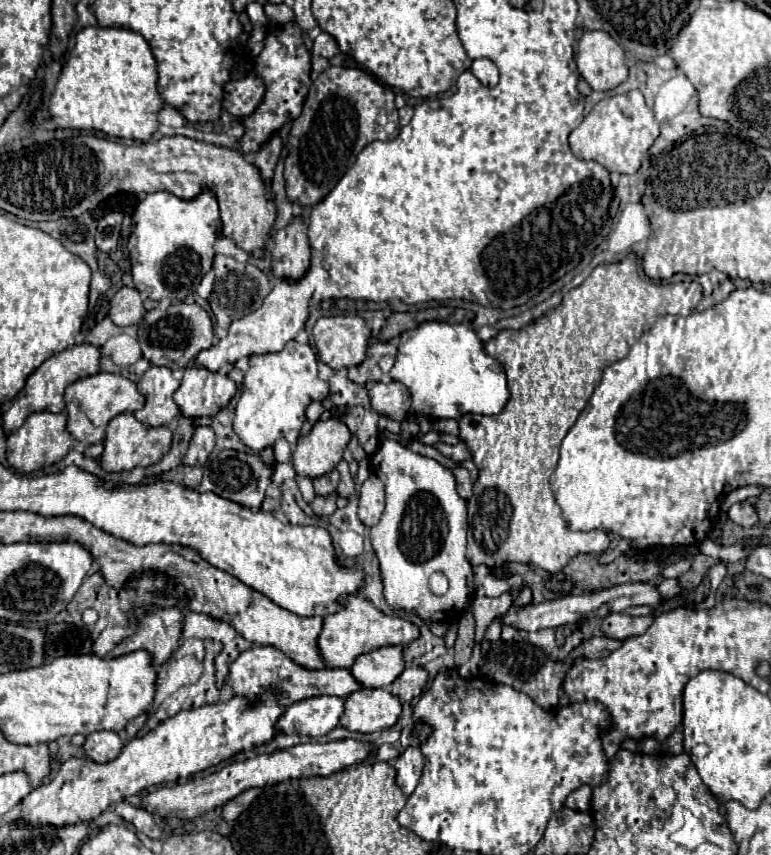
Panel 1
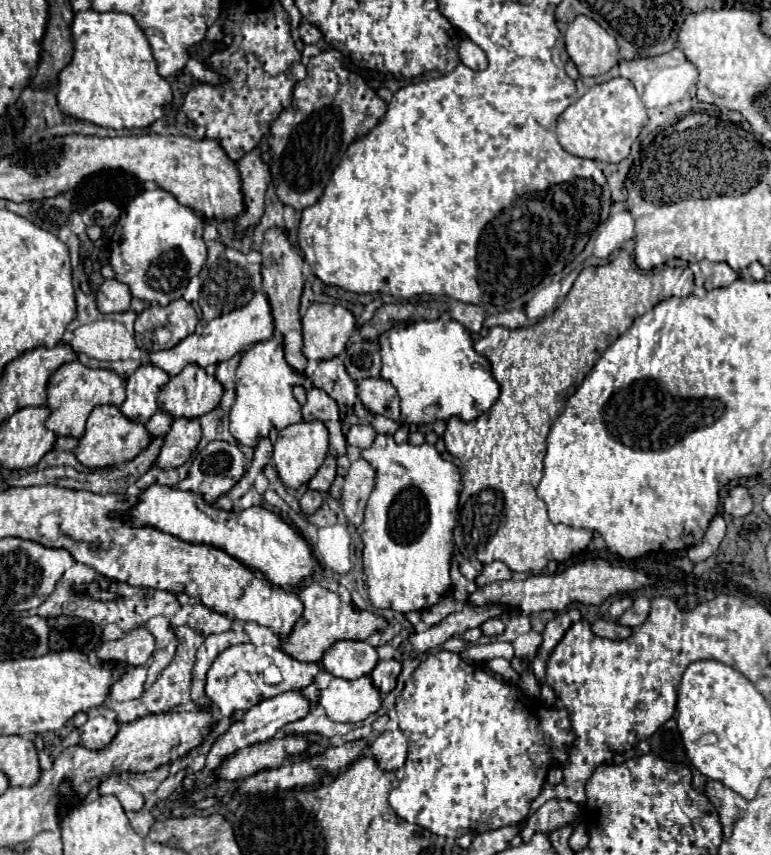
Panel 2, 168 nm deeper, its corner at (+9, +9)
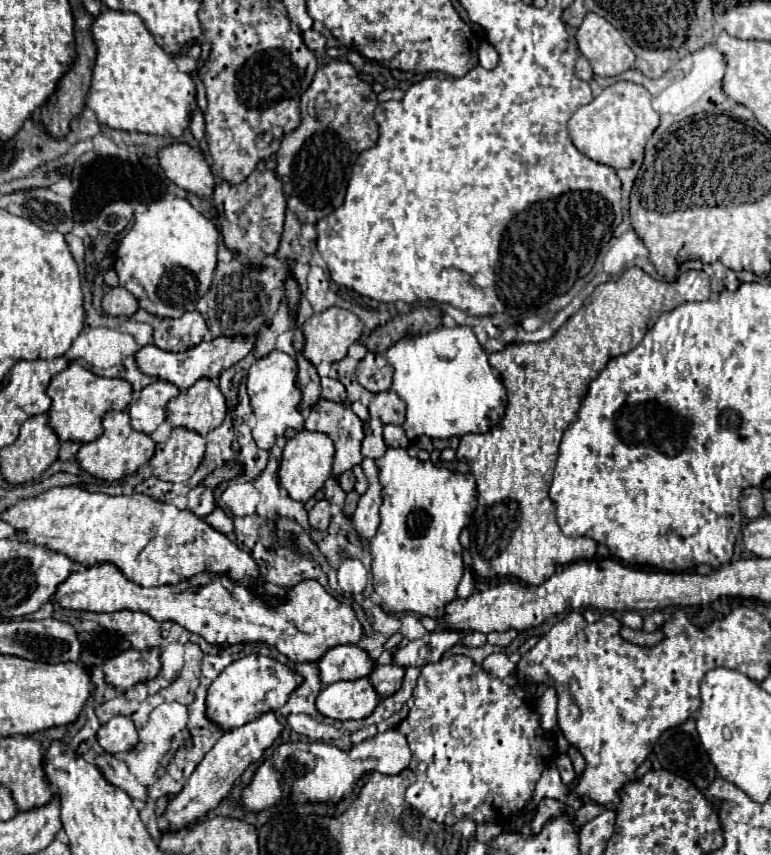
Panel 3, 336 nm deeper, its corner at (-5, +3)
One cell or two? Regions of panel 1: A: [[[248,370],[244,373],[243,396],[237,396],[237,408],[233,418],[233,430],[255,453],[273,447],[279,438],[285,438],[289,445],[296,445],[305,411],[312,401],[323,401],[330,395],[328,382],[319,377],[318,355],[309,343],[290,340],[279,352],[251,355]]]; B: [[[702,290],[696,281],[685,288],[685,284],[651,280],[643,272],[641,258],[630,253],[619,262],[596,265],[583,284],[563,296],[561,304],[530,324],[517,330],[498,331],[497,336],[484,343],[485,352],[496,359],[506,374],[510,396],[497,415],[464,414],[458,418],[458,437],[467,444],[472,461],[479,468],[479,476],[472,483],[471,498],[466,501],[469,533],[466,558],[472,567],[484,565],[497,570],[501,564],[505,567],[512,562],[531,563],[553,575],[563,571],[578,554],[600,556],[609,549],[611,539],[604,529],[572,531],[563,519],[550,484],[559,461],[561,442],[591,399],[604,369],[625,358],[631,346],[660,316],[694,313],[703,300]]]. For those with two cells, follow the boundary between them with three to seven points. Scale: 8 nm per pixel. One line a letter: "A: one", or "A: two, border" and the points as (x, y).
A: one
B: one

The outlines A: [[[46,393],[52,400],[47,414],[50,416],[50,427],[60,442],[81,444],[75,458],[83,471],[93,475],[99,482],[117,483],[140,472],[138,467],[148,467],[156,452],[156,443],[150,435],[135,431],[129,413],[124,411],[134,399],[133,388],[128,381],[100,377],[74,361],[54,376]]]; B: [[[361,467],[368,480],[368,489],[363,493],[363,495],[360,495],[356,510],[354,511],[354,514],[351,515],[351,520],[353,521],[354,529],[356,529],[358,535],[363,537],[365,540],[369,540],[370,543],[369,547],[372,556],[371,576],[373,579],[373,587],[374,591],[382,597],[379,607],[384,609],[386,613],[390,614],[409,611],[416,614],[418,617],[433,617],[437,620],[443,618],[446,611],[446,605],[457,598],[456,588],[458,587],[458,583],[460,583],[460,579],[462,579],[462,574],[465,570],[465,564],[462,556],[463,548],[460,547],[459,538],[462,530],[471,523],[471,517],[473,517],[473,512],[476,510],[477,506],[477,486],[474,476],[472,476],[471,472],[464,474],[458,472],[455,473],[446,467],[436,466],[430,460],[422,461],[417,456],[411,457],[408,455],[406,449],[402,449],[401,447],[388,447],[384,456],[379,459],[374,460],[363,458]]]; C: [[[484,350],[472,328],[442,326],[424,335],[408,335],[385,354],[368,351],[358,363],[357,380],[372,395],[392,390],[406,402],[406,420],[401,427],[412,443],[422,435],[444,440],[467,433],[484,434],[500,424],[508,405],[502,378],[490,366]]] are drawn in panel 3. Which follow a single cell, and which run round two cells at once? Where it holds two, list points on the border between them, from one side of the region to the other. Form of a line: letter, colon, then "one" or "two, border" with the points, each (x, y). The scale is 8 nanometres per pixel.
A: two, border (123, 411), (117, 409), (109, 410), (102, 417), (101, 434), (94, 440), (81, 444)
B: two, border (375, 460), (382, 500), (378, 510), (380, 520), (377, 531), (369, 540)
C: two, border (385, 354), (384, 356), (393, 369), (391, 389)

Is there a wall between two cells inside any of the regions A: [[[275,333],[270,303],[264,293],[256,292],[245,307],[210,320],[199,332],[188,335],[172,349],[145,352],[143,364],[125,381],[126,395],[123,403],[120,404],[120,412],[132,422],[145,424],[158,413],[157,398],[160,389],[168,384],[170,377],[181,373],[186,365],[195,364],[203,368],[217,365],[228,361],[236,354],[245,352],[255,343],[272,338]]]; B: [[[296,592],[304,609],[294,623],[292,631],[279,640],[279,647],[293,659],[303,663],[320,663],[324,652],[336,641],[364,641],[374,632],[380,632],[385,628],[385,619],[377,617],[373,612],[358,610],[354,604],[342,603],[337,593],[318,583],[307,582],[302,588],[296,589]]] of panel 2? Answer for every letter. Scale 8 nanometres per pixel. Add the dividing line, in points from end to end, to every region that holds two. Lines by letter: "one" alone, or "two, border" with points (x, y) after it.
A: two, border (144, 360), (159, 366), (170, 376)
B: one

